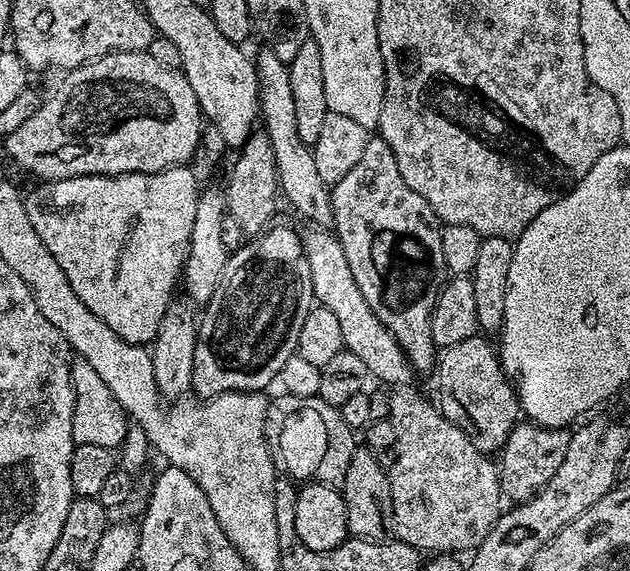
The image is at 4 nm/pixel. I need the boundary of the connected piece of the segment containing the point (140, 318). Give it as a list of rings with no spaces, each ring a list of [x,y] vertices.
[[[189,166],[169,167],[167,171],[157,171],[151,175],[85,175],[84,177],[72,177],[71,179],[51,179],[39,182],[38,188],[29,196],[25,196],[24,202],[28,221],[32,221],[32,229],[36,229],[40,241],[48,245],[48,253],[60,261],[60,269],[64,269],[64,277],[68,277],[68,285],[72,285],[72,293],[96,313],[124,341],[139,345],[150,345],[160,329],[160,321],[164,313],[170,308],[175,298],[174,286],[179,286],[180,276],[184,271],[184,264],[188,257],[190,238],[192,237],[192,220],[196,218],[196,201],[200,194],[198,179],[190,172]]]

